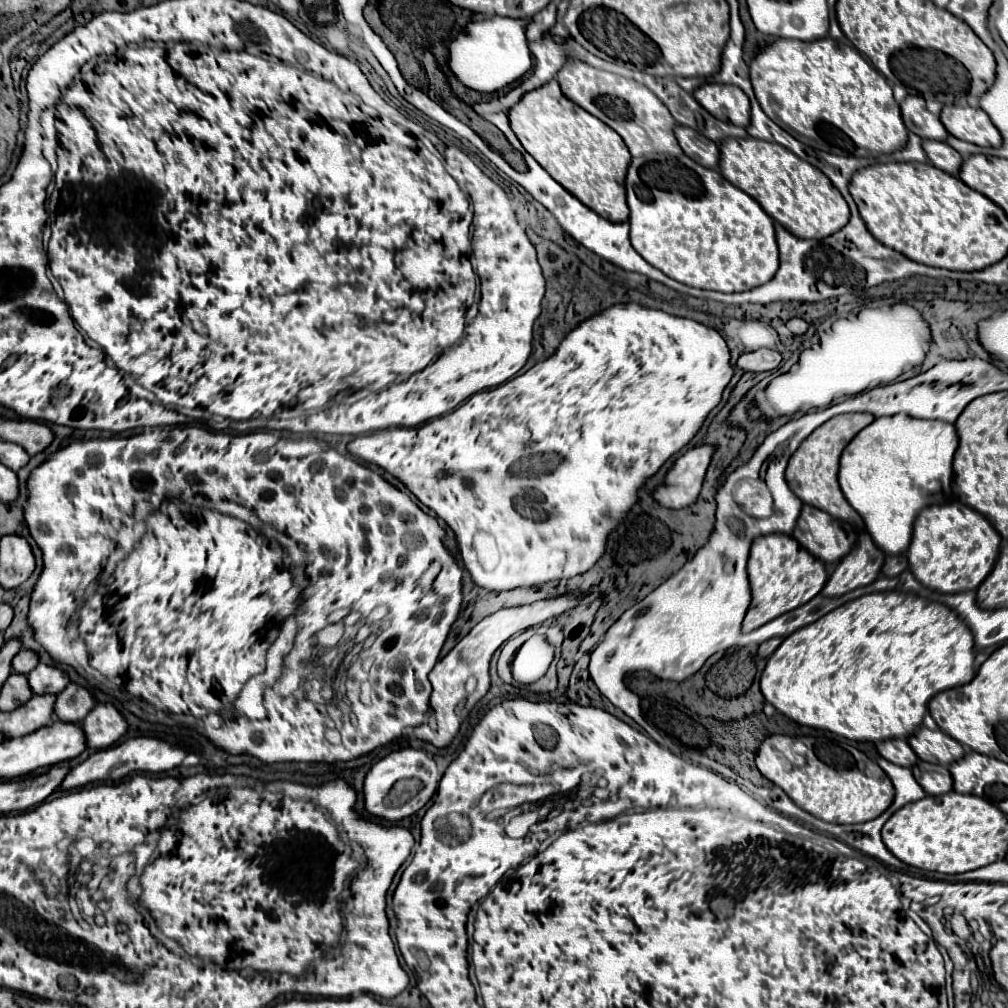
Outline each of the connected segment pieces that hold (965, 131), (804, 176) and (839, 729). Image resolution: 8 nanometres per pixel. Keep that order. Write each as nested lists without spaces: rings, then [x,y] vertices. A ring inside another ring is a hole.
[[[946,105],[940,115],[944,127],[948,129],[950,135],[964,139],[974,145],[982,147],[1000,147],[1002,137],[996,129],[996,125],[990,121],[986,111],[980,107],[956,107],[956,105]]]
[[[754,137],[748,139],[726,139],[720,145],[720,173],[738,189],[754,197],[762,209],[784,229],[788,229],[792,235],[800,239],[824,239],[838,229],[842,229],[850,219],[850,209],[840,191],[830,183],[830,179],[810,163],[796,157],[790,149],[778,145],[778,143],[766,143]]]
[[[882,591],[882,593],[870,593],[870,595],[862,595],[854,601],[848,601],[844,605],[840,605],[838,609],[830,611],[828,615],[820,617],[818,621],[814,621],[814,623],[798,629],[790,637],[786,637],[766,663],[766,669],[760,679],[760,691],[770,705],[774,705],[780,713],[784,713],[786,717],[790,717],[796,723],[834,731],[834,733],[838,733],[846,739],[854,739],[854,741],[880,741],[880,739],[914,735],[914,731],[922,725],[922,717],[926,715],[928,701],[940,691],[966,685],[970,679],[974,679],[974,639],[972,639],[972,633],[966,627],[966,623],[952,609],[948,609],[942,603],[926,601],[926,599],[912,595],[912,593]]]

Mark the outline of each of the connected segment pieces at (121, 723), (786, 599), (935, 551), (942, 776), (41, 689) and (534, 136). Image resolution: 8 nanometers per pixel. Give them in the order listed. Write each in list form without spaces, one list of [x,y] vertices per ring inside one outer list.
[[[98,703],[82,721],[88,747],[106,749],[120,741],[128,731],[128,721],[112,703]]]
[[[782,533],[762,535],[752,543],[748,559],[748,577],[752,589],[752,603],[742,623],[744,633],[750,633],[762,627],[764,623],[780,617],[782,613],[788,613],[808,603],[822,591],[822,587],[828,581],[824,563],[810,555],[806,549],[802,549],[802,545],[794,541],[794,537]]]
[[[960,501],[924,507],[914,523],[914,535],[912,535],[912,541],[908,547],[910,571],[922,585],[942,591],[942,593],[960,593],[960,591],[976,589],[988,577],[988,573],[992,571],[996,557],[1000,553],[1000,533],[992,527],[994,525],[982,513],[974,511],[972,507],[968,507]]]
[[[918,761],[912,767],[912,773],[914,773],[916,781],[922,785],[922,789],[928,795],[944,795],[944,793],[952,791],[954,779],[952,779],[950,771],[946,767],[942,767],[942,765]]]
[[[40,663],[36,669],[32,669],[28,673],[28,683],[32,687],[34,693],[60,693],[68,683],[70,683],[70,677],[54,667],[54,665],[46,665],[46,663]]]
[[[550,81],[534,91],[528,91],[510,111],[510,127],[524,149],[574,197],[600,217],[622,223],[628,221],[628,205],[624,177],[630,165],[630,151],[622,137],[590,115],[586,109],[566,99],[558,81]]]

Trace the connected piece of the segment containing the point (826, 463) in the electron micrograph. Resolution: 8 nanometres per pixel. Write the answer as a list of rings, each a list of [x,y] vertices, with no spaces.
[[[850,413],[850,415],[832,417],[830,421],[820,425],[816,431],[812,431],[812,435],[808,435],[804,439],[804,443],[798,447],[798,451],[790,457],[790,463],[786,469],[786,481],[788,481],[790,489],[796,493],[796,497],[800,497],[808,505],[814,505],[816,509],[830,513],[832,517],[838,517],[838,519],[858,527],[860,531],[864,529],[864,521],[850,507],[850,503],[846,501],[846,497],[840,489],[838,461],[840,461],[844,447],[850,443],[850,439],[858,431],[862,431],[866,425],[870,425],[872,421],[874,421],[874,415],[870,415],[870,413]]]

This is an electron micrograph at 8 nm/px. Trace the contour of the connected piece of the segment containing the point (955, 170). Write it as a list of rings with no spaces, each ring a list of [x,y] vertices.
[[[924,139],[922,147],[924,147],[932,165],[936,165],[938,169],[942,169],[954,177],[960,175],[960,167],[962,167],[964,159],[954,147],[950,147],[944,141],[932,141],[932,139]]]

